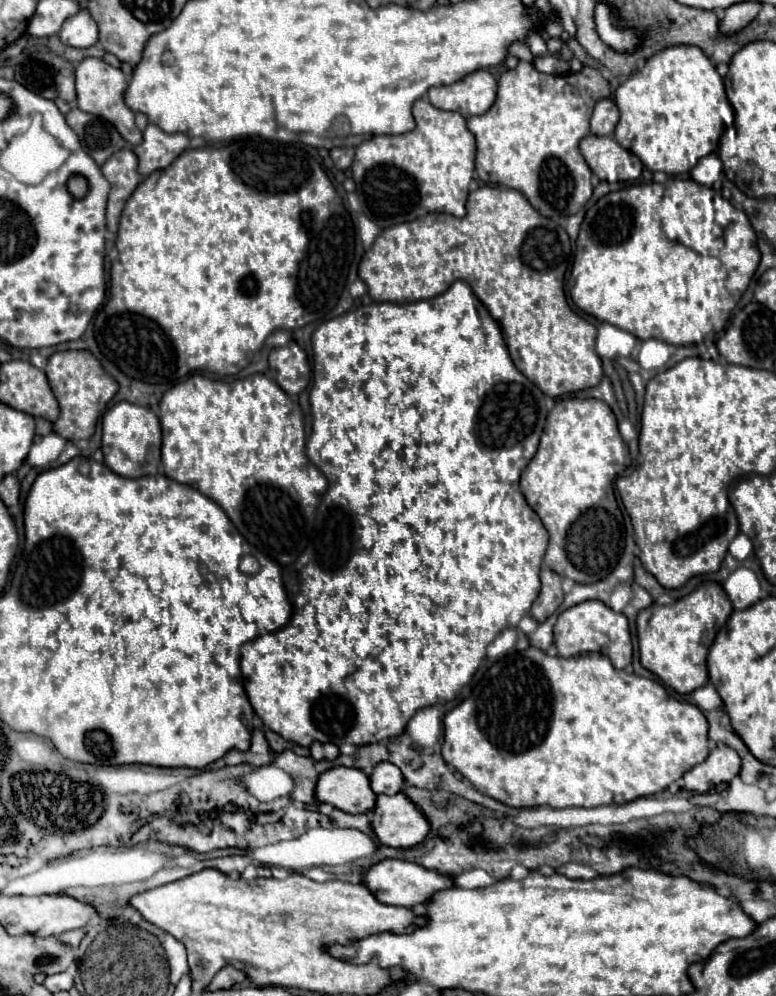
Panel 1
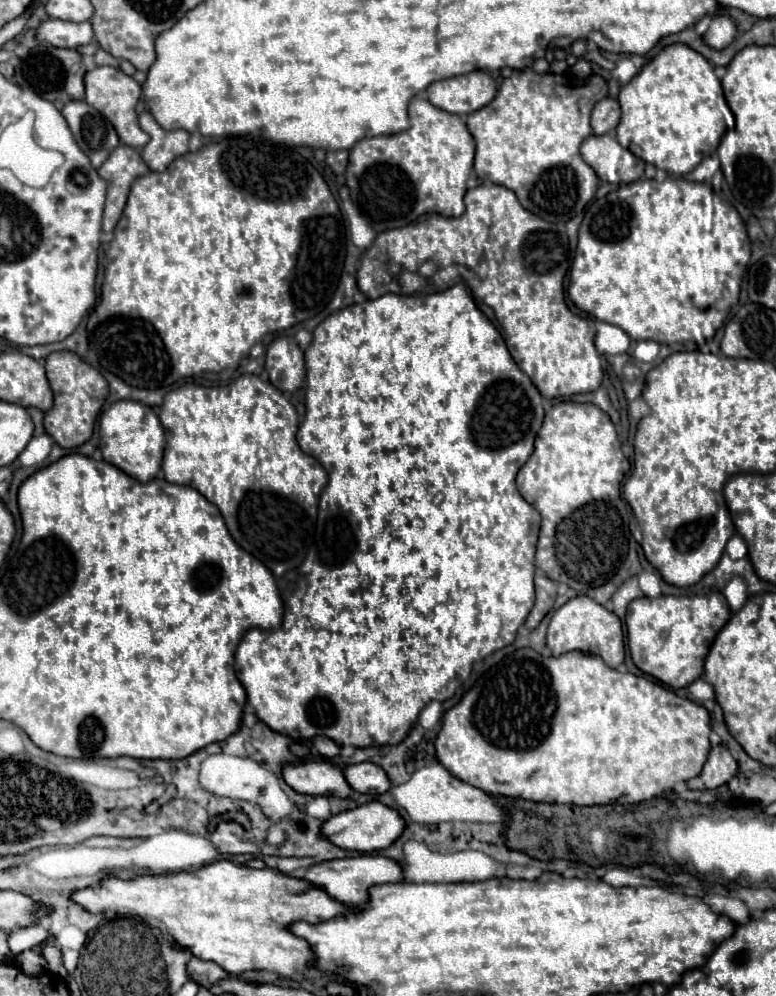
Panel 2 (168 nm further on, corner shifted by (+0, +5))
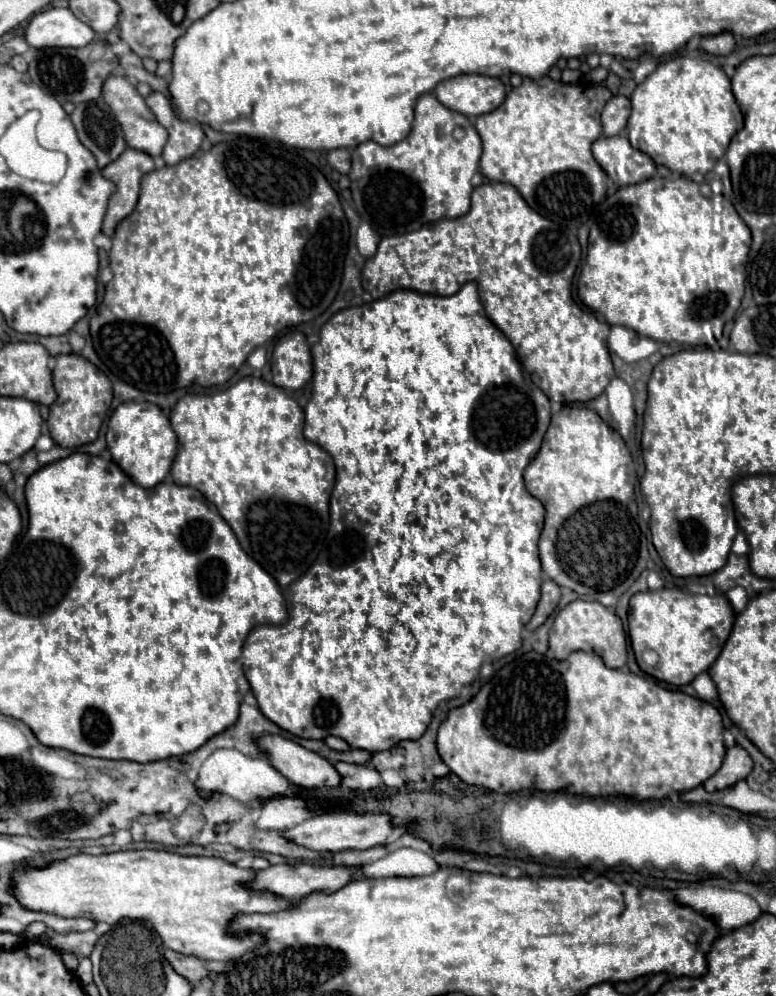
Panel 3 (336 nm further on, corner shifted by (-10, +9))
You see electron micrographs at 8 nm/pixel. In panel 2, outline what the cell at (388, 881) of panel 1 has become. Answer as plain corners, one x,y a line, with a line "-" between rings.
357,855
357,857
317,863
307,871
305,879
315,887
323,887
333,899
341,903
361,905
361,901
365,901
365,889
371,889
373,885
405,881
405,875
403,875
403,865
397,859
383,857
383,855

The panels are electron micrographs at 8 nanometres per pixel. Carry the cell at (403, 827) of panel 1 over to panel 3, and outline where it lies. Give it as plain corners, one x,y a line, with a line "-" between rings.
335,811
335,813
321,813
315,815
291,829
281,831
283,839
289,843
313,849
313,851
327,851
327,853
341,853
349,849
371,849
375,845
383,845
385,839
391,835
391,817
389,815
357,815
349,811

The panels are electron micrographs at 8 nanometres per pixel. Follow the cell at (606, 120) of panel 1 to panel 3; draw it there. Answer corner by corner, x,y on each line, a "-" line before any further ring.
615,95
607,101
603,113
601,113
601,123
603,123
603,135
619,135
627,127
627,119
631,115
631,103
623,95

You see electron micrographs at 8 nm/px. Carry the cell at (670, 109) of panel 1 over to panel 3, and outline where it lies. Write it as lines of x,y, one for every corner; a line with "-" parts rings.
677,57
661,63
631,95
631,117
627,125
627,137
631,145
647,153
657,165
665,165
681,175
707,173
725,155
731,137
744,125
744,118
731,90
730,78
705,59

